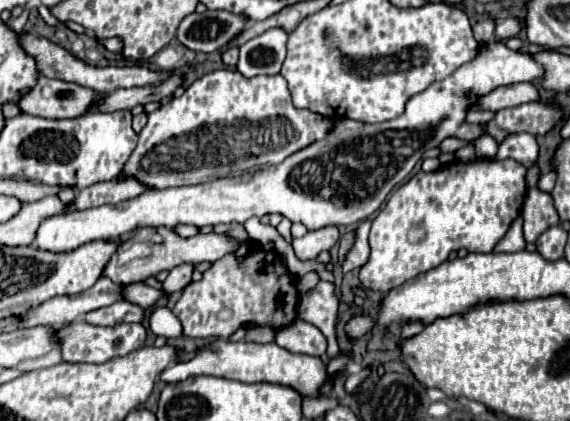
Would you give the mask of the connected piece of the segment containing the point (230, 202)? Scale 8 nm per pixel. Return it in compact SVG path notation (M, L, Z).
M487 43L471 63L459 67L443 83L433 83L427 91L413 95L405 105L405 113L391 121L369 125L353 119L337 119L325 139L303 147L279 165L203 185L163 191L149 189L117 205L45 219L35 243L39 249L63 253L89 241L125 237L139 227L173 229L179 223L195 227L245 223L249 217L263 217L265 213L279 213L291 221L299 221L309 231L327 225L357 225L381 207L391 189L411 173L415 163L419 163L429 149L437 149L441 141L449 137L463 141L477 137L477 129L467 125L465 117L479 97L489 95L497 87L523 81L537 83L543 77L545 69L533 55L511 51L505 43Z

